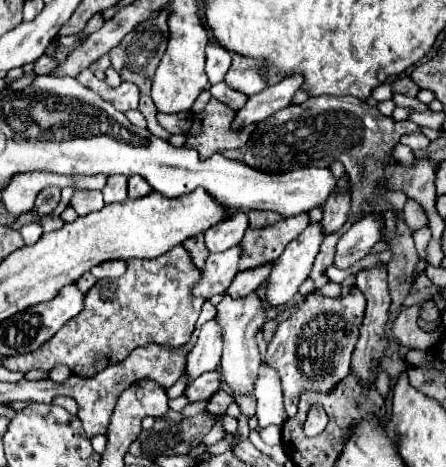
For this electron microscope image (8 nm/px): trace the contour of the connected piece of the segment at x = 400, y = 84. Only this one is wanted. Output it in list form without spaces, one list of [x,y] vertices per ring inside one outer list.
[[[401,75],[401,77],[393,83],[393,93],[403,93],[403,95],[409,95],[409,97],[417,97],[419,87],[413,83],[411,77]]]

